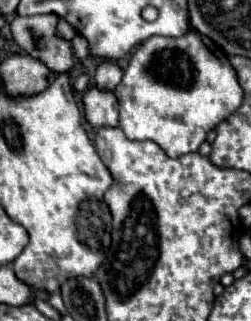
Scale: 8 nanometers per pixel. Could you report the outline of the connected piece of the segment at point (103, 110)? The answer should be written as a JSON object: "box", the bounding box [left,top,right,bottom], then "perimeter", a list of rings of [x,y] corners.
{"box":[85,88,119,128],"perimeter":[[[89,88],[85,98],[85,118],[93,128],[115,128],[119,126],[119,104],[113,92],[99,92],[97,88]]]}

